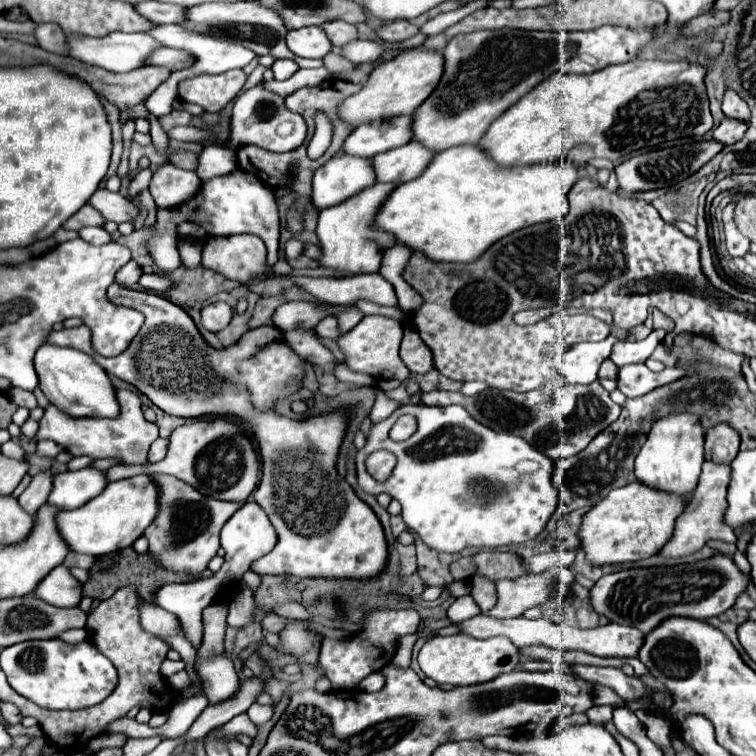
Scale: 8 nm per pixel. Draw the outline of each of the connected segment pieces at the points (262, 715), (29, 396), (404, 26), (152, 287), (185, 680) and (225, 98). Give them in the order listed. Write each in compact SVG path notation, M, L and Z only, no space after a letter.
M253 703L253 705L249 707L247 715L249 716L249 719L251 719L251 721L253 721L257 727L259 727L259 725L263 725L263 723L267 723L267 721L271 719L271 715L273 715L273 707Z
M11 389L9 395L13 397L13 401L19 405L19 407L25 407L29 411L33 411L35 407L39 407L35 395L31 391L23 391L23 389Z
M393 21L393 23L383 25L377 33L385 41L405 41L405 39L413 37L415 33L419 33L419 27L411 25L409 21Z
M153 273L153 275L141 275L139 285L141 285L141 289L145 289L145 291L157 291L157 293L161 293L161 291L165 291L167 287L171 287L173 281L167 279L165 275Z
M185 670L168 677L167 682L172 688L177 690L181 690L185 688L183 686L189 686L191 684L187 673L185 673Z
M241 69L223 75L197 75L179 83L179 97L187 103L201 105L207 113L217 113L239 95L245 79L247 75Z

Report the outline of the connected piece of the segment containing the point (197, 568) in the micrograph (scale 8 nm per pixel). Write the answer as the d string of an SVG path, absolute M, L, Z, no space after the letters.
M151 473L149 475L157 489L159 489L159 509L155 521L143 531L143 537L149 541L149 553L159 561L163 569L173 573L187 573L187 575L201 575L207 569L209 561L219 551L219 531L227 523L227 519L241 507L227 501L211 501L203 497L199 491L191 489L187 483L163 475Z

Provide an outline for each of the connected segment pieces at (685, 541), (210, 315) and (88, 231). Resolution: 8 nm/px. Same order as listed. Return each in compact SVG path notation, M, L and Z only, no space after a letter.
M707 461L703 463L703 473L699 477L699 485L697 485L691 501L685 505L687 509L683 509L683 513L675 521L673 537L659 551L661 557L685 557L685 555L691 555L691 553L699 551L711 539L737 543L733 529L723 523L723 513L725 513L725 507L727 507L727 499L725 499L727 481L729 481L729 465L709 465Z
M223 301L211 303L211 305L205 305L201 309L201 323L203 323L203 327L207 331L217 333L217 331L221 331L221 329L225 329L229 325L231 315L233 315L233 311L231 311L231 307L227 303L223 303Z
M83 227L79 229L79 237L93 243L93 245L101 245L101 243L109 243L111 237L103 227Z

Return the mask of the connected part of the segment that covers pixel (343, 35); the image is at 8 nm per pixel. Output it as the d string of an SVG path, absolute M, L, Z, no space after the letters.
M327 21L321 25L321 29L327 33L329 41L337 47L357 39L357 27L351 23L345 23L345 21Z

